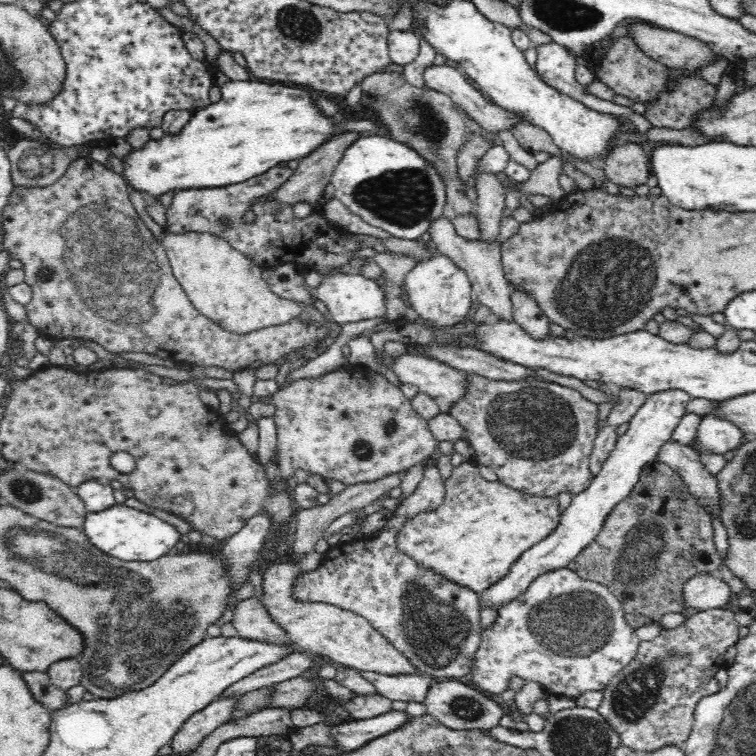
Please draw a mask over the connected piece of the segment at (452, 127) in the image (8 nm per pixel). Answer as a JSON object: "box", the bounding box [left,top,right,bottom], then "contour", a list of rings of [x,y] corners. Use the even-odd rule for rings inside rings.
{"box":[360,72,474,215],"contour":[[[376,72],[361,80],[362,97],[360,104],[368,111],[374,112],[380,122],[384,122],[390,130],[394,140],[413,148],[424,161],[430,162],[438,169],[446,184],[447,202],[452,204],[459,215],[473,212],[474,203],[470,201],[467,190],[470,187],[462,185],[458,179],[457,156],[463,146],[464,134],[468,133],[467,127],[460,114],[454,110],[454,102],[446,94],[437,92],[428,87],[420,90],[411,86],[402,74],[381,74]]]}

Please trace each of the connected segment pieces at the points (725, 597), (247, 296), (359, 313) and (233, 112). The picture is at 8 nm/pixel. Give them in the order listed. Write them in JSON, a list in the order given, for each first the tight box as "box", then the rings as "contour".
[{"box":[680,574,731,613],"contour":[[[698,574],[693,579],[689,579],[684,585],[682,593],[682,610],[680,613],[689,608],[695,608],[698,611],[712,610],[712,609],[724,609],[730,607],[730,594],[731,588],[723,582],[718,574]]]},{"box":[160,228,303,334],"contour":[[[164,228],[160,242],[192,305],[224,330],[246,334],[266,326],[286,324],[303,311],[300,304],[274,294],[263,277],[264,266],[252,262],[221,236],[190,230],[173,232]]]},{"box":[314,265,385,326],"contour":[[[346,265],[334,266],[334,268],[328,268],[326,272],[318,272],[318,274],[320,274],[321,281],[314,290],[324,303],[330,320],[342,326],[348,322],[385,316],[384,293],[374,279],[366,278],[358,272],[350,270]]]},{"box":[124,77,346,196],"contour":[[[252,77],[251,80],[232,80],[228,78],[226,82],[219,86],[222,92],[222,100],[219,102],[212,103],[212,106],[204,108],[204,110],[199,110],[190,117],[190,122],[186,123],[186,126],[182,129],[179,135],[164,135],[162,140],[151,140],[140,150],[134,149],[132,154],[128,156],[128,160],[124,162],[124,177],[131,186],[136,188],[136,190],[144,190],[148,192],[150,196],[161,196],[168,190],[179,190],[179,189],[198,189],[198,188],[218,188],[225,187],[228,185],[238,184],[239,182],[244,182],[249,178],[254,178],[266,174],[268,170],[278,167],[281,162],[289,163],[295,160],[302,160],[306,158],[311,152],[314,152],[321,144],[329,141],[334,135],[339,135],[346,130],[342,130],[336,126],[334,116],[325,115],[322,111],[314,106],[316,101],[306,89],[289,87],[282,83],[276,82],[266,82],[265,80],[258,80]]]}]

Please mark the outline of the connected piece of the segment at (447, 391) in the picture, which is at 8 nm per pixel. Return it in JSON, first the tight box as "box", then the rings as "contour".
{"box":[388,353,467,414],"contour":[[[408,353],[389,359],[388,365],[404,385],[414,385],[431,396],[441,413],[450,414],[452,407],[467,393],[467,373],[428,356]]]}

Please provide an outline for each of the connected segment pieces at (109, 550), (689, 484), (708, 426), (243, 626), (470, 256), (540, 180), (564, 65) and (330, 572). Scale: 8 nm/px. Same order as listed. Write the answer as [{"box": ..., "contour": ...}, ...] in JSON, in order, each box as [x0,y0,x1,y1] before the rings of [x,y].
[{"box":[82,505,182,561],"contour":[[[115,505],[99,513],[86,514],[82,530],[96,549],[123,561],[155,561],[182,548],[181,534],[176,526],[145,511],[125,505]]]},{"box":[655,438,721,516],"contour":[[[670,438],[658,448],[655,460],[664,463],[685,482],[686,488],[700,502],[700,506],[714,512],[712,516],[719,516],[721,504],[716,476],[706,471],[700,457],[690,445],[680,444]]]},{"box":[697,414,747,454],"contour":[[[715,414],[704,416],[697,427],[697,446],[701,452],[709,450],[709,452],[725,454],[729,450],[738,448],[747,436],[731,420]]]},{"box":[231,597,290,644],"contour":[[[256,597],[238,601],[231,622],[237,630],[237,637],[260,642],[290,644],[286,631],[270,619],[268,611]]]},{"box":[430,216,513,319],"contour":[[[440,216],[430,226],[431,240],[438,247],[440,253],[454,261],[468,275],[472,285],[472,295],[482,305],[492,310],[497,318],[513,319],[513,307],[510,299],[510,283],[506,280],[503,264],[501,242],[496,240],[468,240],[462,238],[454,228],[453,221]]]},{"box":[506,156,567,205],"contour":[[[553,156],[543,164],[539,164],[538,168],[531,172],[526,182],[515,183],[509,179],[506,187],[518,198],[526,195],[526,198],[529,199],[531,196],[539,194],[548,196],[552,199],[553,205],[556,205],[567,194],[558,182],[558,177],[562,172],[562,160]]]},{"box":[535,43,653,132],"contour":[[[556,43],[537,47],[538,61],[536,62],[535,72],[547,86],[582,102],[591,110],[612,113],[613,115],[620,114],[624,118],[628,118],[640,132],[646,132],[653,127],[644,118],[644,115],[634,113],[631,108],[618,106],[612,101],[600,100],[588,93],[575,77],[575,56],[571,56],[565,48]]]},{"box":[293,455,482,680],"contour":[[[437,455],[424,469],[424,478],[415,491],[393,513],[378,537],[366,536],[350,542],[334,545],[324,554],[322,564],[313,572],[296,578],[293,595],[306,602],[326,602],[352,611],[365,618],[388,642],[402,654],[417,672],[428,675],[434,680],[457,679],[470,674],[474,656],[481,644],[482,625],[478,611],[478,593],[449,580],[443,580],[432,570],[421,568],[414,559],[406,557],[397,550],[397,533],[407,519],[419,512],[436,510],[442,505],[445,496],[445,480],[438,470]]]}]

